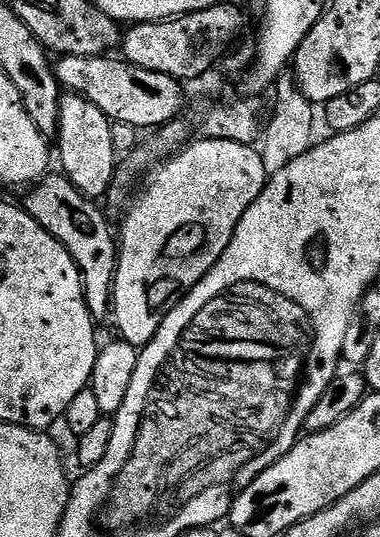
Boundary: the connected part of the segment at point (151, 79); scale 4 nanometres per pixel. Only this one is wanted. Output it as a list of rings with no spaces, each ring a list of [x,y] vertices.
[[[59,56],[54,74],[63,90],[80,94],[88,99],[88,103],[96,103],[96,107],[100,107],[100,111],[104,111],[104,115],[119,126],[131,125],[134,129],[154,131],[181,114],[178,112],[182,109],[183,82],[172,75],[148,71],[144,67],[136,67],[131,61],[115,57]]]

